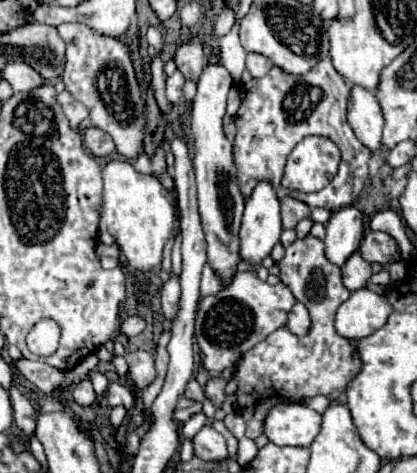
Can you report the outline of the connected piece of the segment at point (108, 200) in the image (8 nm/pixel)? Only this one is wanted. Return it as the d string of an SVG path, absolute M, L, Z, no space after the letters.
M112 160L102 168L104 204L100 208L100 232L110 232L126 256L128 266L140 272L150 272L162 264L162 250L172 234L174 208L154 176L134 170L126 160Z

